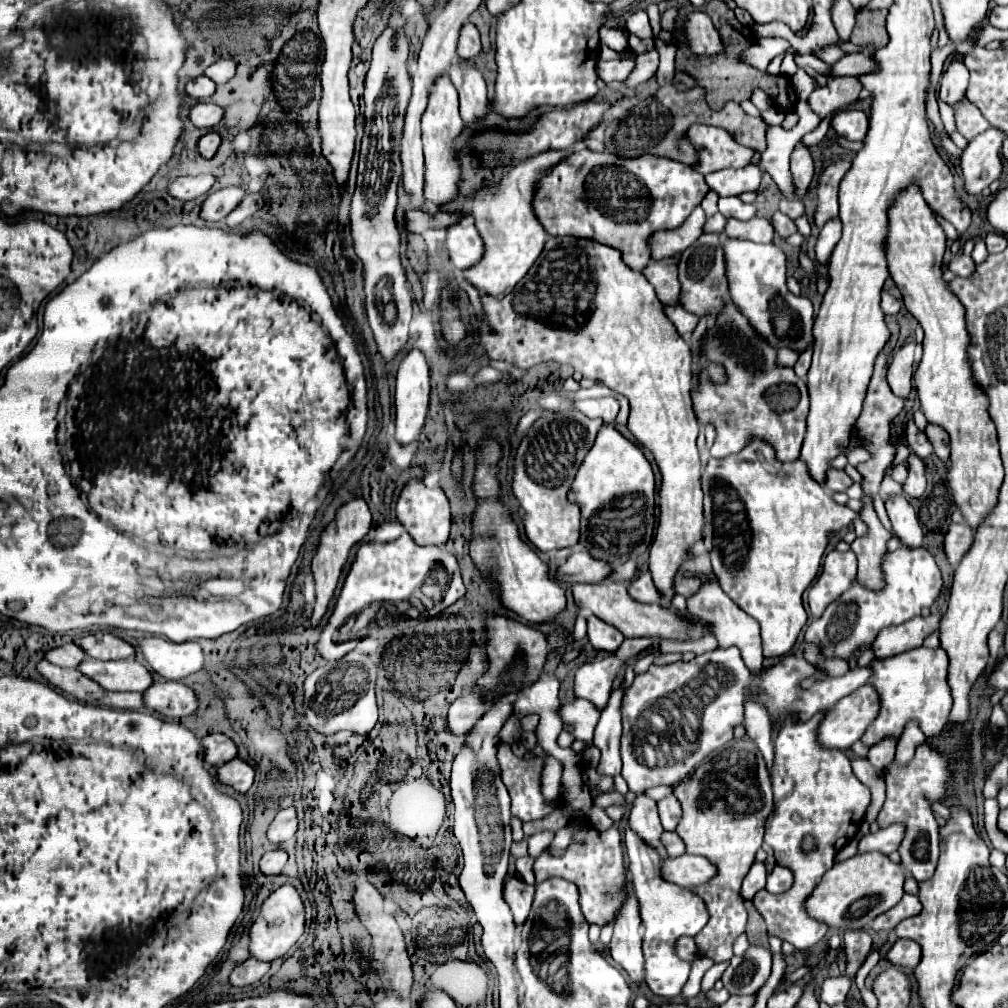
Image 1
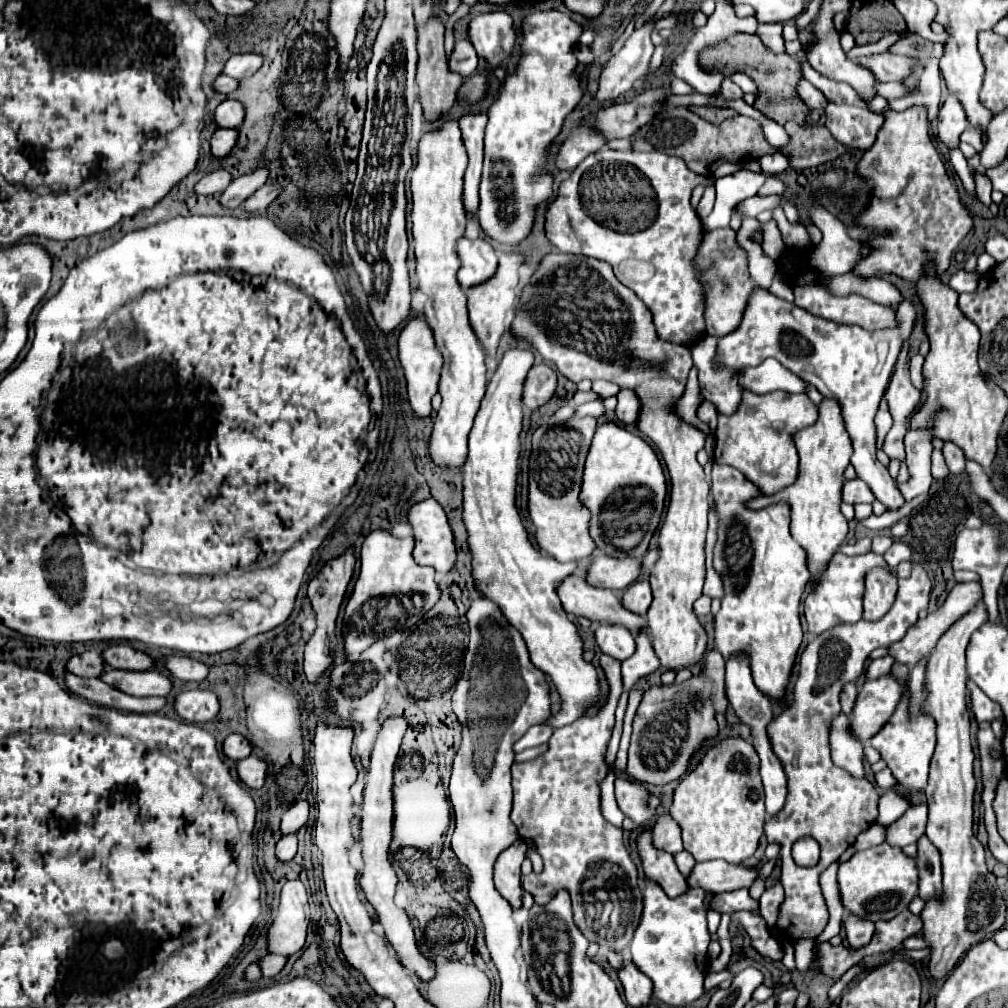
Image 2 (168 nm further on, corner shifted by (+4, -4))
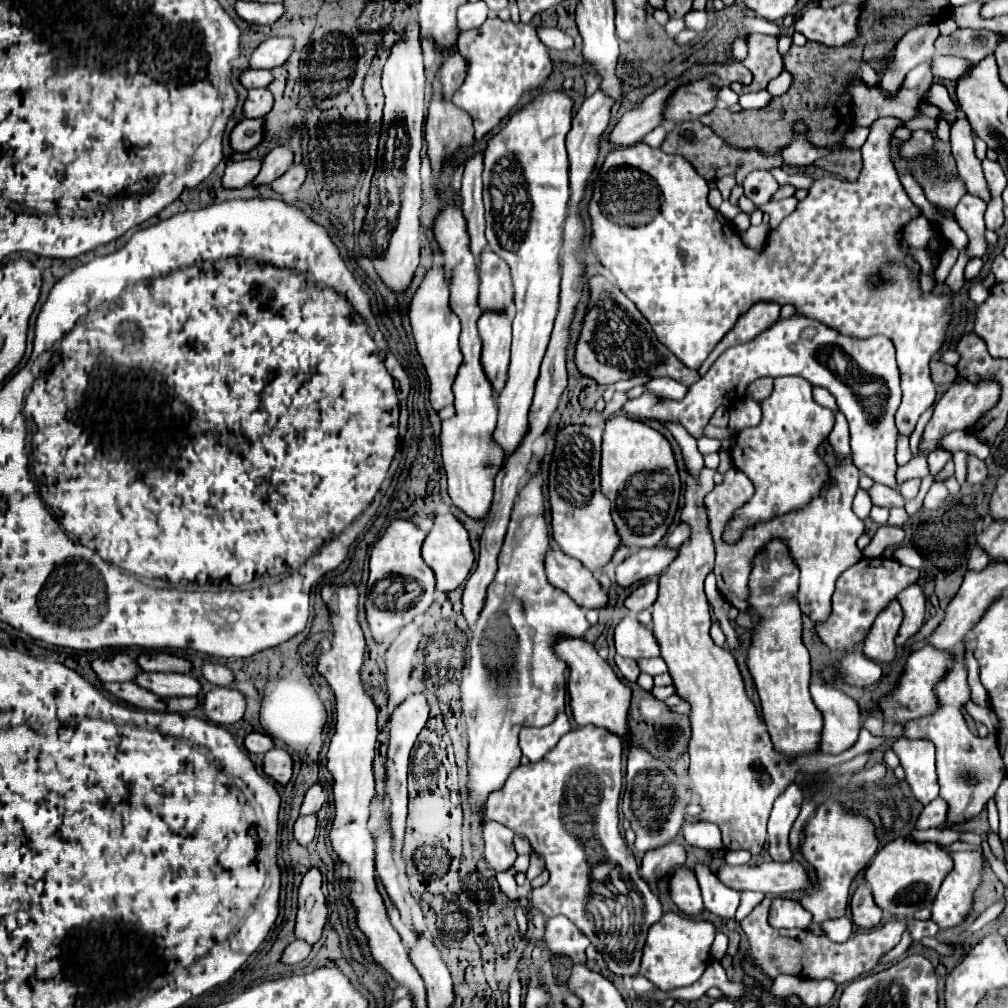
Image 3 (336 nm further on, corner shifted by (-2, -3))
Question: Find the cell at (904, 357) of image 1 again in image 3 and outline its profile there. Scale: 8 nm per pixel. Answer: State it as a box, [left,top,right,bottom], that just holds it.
[895,434,912,466]

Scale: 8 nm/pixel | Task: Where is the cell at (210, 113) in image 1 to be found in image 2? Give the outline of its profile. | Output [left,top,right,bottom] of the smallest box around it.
[214,100,244,128]

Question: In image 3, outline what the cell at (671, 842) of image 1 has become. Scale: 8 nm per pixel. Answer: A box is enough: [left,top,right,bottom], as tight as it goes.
[696,865,740,919]

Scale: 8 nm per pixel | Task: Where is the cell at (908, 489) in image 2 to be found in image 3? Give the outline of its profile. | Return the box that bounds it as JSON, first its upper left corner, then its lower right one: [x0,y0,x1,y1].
[920,379,1000,451]

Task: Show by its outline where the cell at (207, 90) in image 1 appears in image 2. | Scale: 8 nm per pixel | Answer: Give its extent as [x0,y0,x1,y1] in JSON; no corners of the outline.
[212,74,238,94]

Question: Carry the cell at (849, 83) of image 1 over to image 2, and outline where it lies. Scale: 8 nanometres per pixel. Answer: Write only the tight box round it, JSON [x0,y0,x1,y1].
[874,82,904,98]

